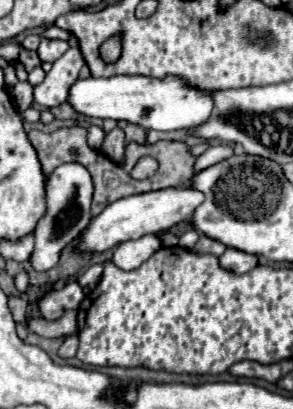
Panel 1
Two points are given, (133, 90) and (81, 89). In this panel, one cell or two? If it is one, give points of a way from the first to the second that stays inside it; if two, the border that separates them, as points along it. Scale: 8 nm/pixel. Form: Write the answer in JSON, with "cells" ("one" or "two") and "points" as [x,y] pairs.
{"cells":"one","points":[[107,88]]}

